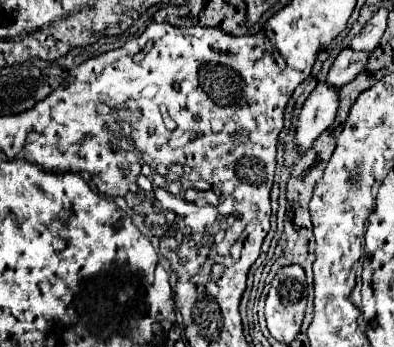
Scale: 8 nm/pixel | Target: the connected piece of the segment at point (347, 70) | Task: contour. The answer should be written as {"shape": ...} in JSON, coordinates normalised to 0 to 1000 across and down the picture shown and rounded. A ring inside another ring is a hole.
{"shape":[[[871,141],[855,170],[845,176],[845,193],[835,199],[830,216],[830,239],[840,251],[871,251],[881,239],[891,239],[911,205],[926,193],[937,170],[937,153],[921,147],[891,147],[891,141]]]}

